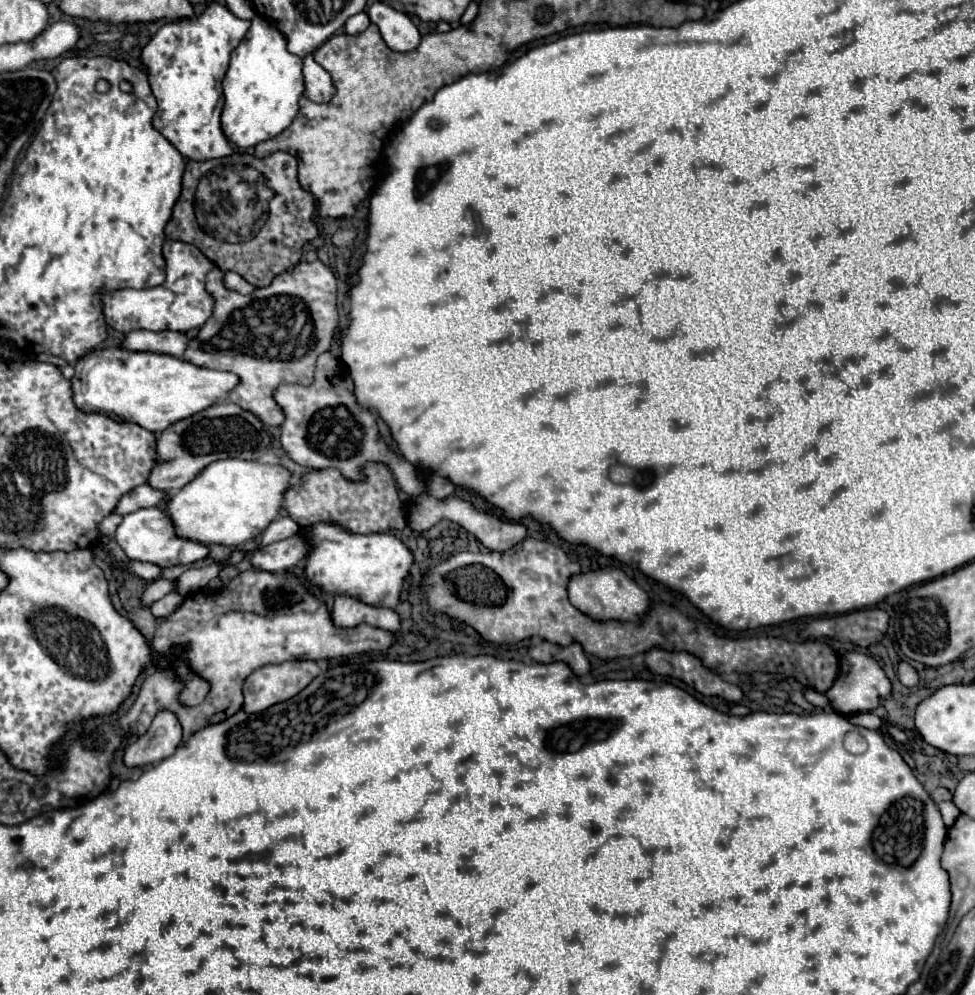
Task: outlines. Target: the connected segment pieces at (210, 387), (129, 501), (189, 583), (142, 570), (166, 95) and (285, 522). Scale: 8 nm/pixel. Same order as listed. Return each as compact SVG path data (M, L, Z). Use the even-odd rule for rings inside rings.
M103 348L93 350L75 364L75 376L71 378L73 392L75 392L75 404L83 412L101 412L113 418L121 418L127 422L135 422L141 428L147 428L155 434L163 432L163 428L169 428L171 424L193 416L195 412L201 412L203 408L209 408L211 404L217 404L221 400L227 400L231 390L241 382L237 374L225 372L225 370L213 370L205 366L197 366L189 360L175 358L171 354L157 354L157 352L133 352L127 348Z
M141 484L139 488L133 488L123 500L119 500L115 512L119 514L131 514L141 508L151 508L151 506L161 506L165 500L165 492L151 488L149 484Z
M211 562L211 564L203 566L203 568L189 568L187 572L183 572L179 576L179 580L177 580L177 584L179 584L177 592L181 596L189 596L191 592L197 592L197 590L205 588L211 580L219 578L221 570L223 570L223 566L217 564L217 562Z
M133 562L129 572L133 572L135 576L141 576L145 580L155 580L161 576L161 568L157 564L149 564L149 562Z
M213 2L197 18L161 26L141 50L139 60L147 68L149 84L157 98L153 128L187 160L203 162L233 154L219 122L223 110L221 82L229 68L229 54L243 40L249 26L249 20L239 20L225 6Z
M289 516L277 518L275 522L271 522L271 524L267 526L267 530L263 532L263 536L261 536L261 542L257 544L257 548L255 548L255 550L259 550L259 548L265 548L265 546L269 546L269 544L273 544L273 542L285 540L285 538L293 536L297 530L299 530L299 524L297 524L293 518L289 518Z

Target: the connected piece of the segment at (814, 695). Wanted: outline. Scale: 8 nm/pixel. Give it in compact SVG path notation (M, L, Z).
M807 689L806 692L804 693L804 696L806 700L813 704L814 706L823 708L824 710L829 712L836 713L828 699L825 697L824 693L819 693L815 690Z

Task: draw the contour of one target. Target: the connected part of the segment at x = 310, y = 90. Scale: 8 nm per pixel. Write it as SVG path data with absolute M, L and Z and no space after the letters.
M305 56L303 58L303 74L305 74L305 96L311 100L311 102L329 102L335 94L335 86L333 86L333 80L329 76L327 70L323 70L315 60L313 56Z

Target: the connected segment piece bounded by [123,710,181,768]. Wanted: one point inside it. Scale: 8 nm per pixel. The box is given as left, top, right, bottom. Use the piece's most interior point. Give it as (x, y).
(163, 736)

